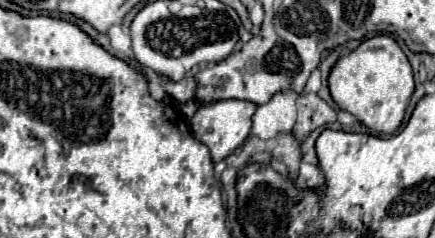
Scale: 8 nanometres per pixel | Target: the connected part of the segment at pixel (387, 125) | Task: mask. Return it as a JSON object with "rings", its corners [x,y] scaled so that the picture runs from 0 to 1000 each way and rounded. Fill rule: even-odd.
{"rings":[[[864,147],[832,172],[800,231],[777,239],[754,315],[754,374],[772,441],[809,475],[841,534],[901,567],[929,492],[929,458],[952,391],[947,282],[920,189],[897,147]]]}

